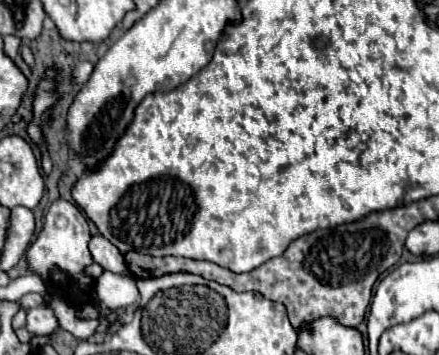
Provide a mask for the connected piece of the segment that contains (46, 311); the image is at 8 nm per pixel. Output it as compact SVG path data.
M43 304L43 306L27 310L27 326L25 328L31 334L45 336L45 334L55 332L57 326L59 326L59 320L57 320L57 316L55 316L55 312L51 310L49 304Z

